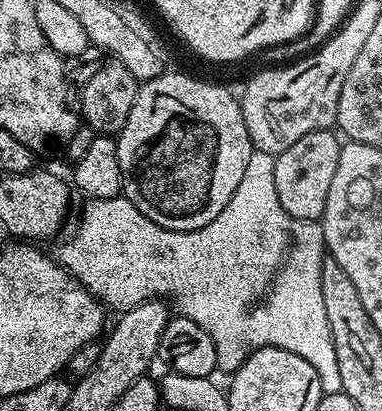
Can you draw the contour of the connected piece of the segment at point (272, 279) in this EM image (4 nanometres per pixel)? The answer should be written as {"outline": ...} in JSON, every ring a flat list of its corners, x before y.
{"outline":[[252,149,249,156,249,165,245,168,245,176,241,176,241,184,237,192,225,204,225,208,205,228,200,230,166,230,161,228,149,216,145,216,136,208,129,199,122,196,117,198,88,198,82,204,83,211,79,214,79,223,75,226,75,231,71,234,71,242,67,242,57,253,57,260,60,264,76,278,80,284,87,289,95,298,103,303,104,307,124,312,133,307,147,302,151,299,175,301,175,306,182,317,188,318,193,323,200,325,205,330,209,338,216,346,216,364,220,371,224,370,227,376,234,374,237,367,249,357,253,350,259,350,262,346,272,346,273,348,285,348,285,352,297,352,301,360,309,360,317,372,317,376,323,385,324,394,337,394,343,389,341,384,341,372,337,369,337,352,333,348,333,336,329,332,329,316,325,316,325,303,321,297,321,264,325,257,325,247,323,245,323,228,319,222,309,220,296,220,291,218,285,208,281,208,281,200,277,200,277,180,275,179,275,159,276,155,269,152,261,152]]}

